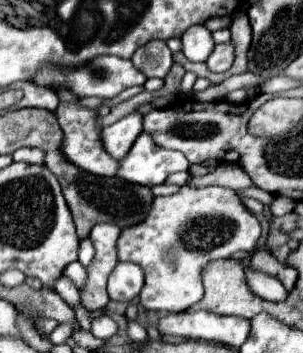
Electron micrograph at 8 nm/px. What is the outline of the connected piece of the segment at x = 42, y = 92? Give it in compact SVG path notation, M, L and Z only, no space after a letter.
M18 82L18 90L24 92L24 98L18 104L20 108L46 108L54 112L58 106L58 96L52 88L44 88L34 82Z

